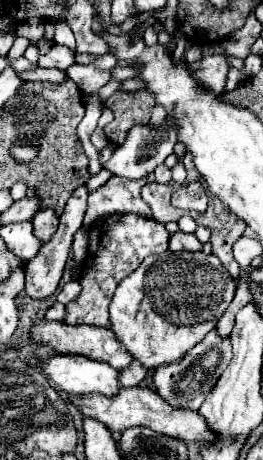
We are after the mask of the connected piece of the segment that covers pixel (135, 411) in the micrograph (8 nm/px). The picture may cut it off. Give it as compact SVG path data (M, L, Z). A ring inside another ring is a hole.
M131 386L131 388L121 388L119 394L113 398L69 396L69 400L87 416L93 416L99 422L103 422L115 436L119 436L123 430L127 430L131 426L147 426L155 432L161 432L165 436L173 436L179 440L187 440L187 442L195 440L195 442L209 444L209 440L217 440L217 436L213 436L213 432L209 432L209 428L205 428L205 418L199 412L185 410L185 408L173 408L171 404L165 404L165 400L161 400L161 396L157 396L157 392L153 392L151 388Z

